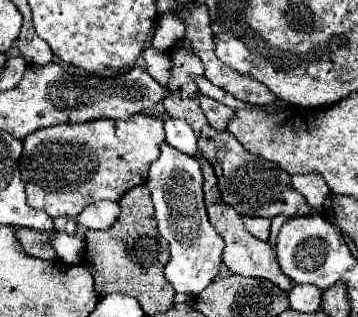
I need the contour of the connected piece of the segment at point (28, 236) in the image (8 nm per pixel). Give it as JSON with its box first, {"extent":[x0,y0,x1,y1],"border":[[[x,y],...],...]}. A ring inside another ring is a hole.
{"extent":[16,228,54,260],"border":[[[18,228],[18,230],[16,230],[16,240],[20,242],[22,250],[24,250],[28,256],[42,258],[42,260],[52,260],[52,258],[54,258],[54,250],[52,250],[52,246],[48,244],[46,234],[40,234],[40,232],[30,230],[30,228]]]}

